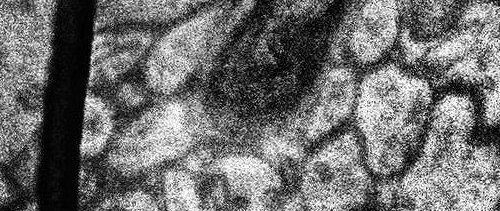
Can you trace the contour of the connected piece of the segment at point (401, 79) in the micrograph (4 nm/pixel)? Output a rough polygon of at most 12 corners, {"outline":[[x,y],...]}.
{"outline":[[385,61],[361,72],[350,122],[374,177],[396,177],[436,96]]}

